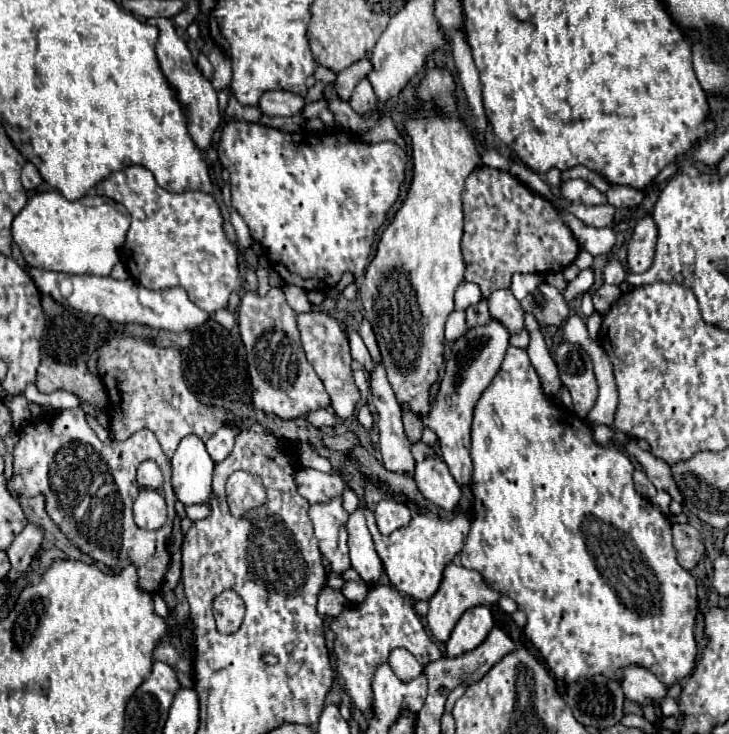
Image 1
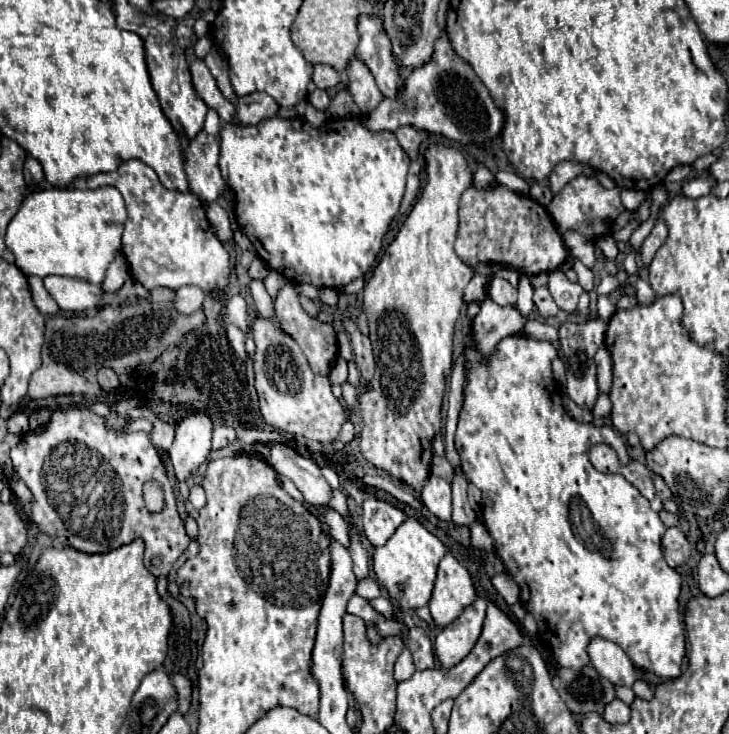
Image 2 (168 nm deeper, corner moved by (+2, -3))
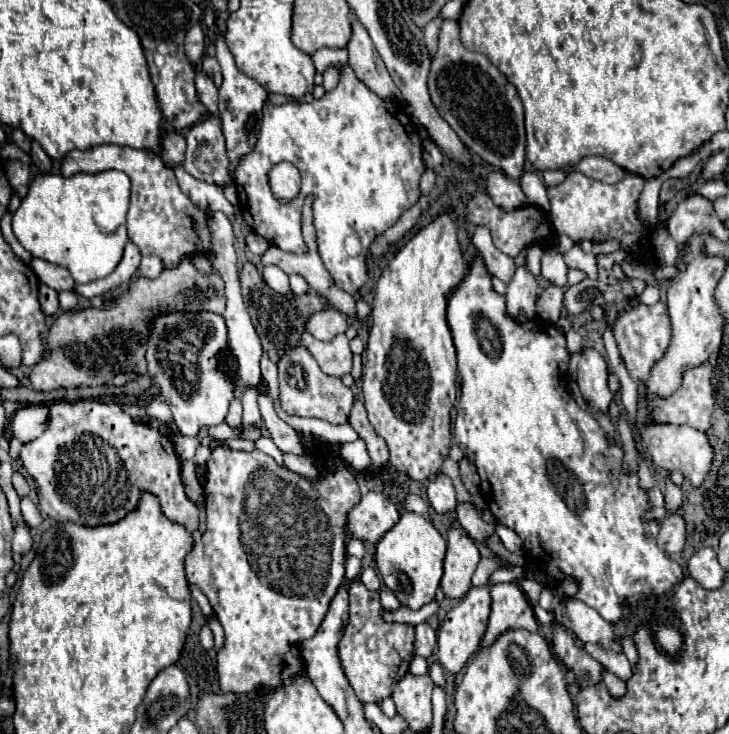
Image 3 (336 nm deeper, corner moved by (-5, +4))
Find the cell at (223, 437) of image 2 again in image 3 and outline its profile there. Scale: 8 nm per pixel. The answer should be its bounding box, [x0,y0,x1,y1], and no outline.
[226,400,242,428]

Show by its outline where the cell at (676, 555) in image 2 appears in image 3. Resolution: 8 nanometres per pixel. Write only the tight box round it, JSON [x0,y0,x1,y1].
[658,514,686,554]

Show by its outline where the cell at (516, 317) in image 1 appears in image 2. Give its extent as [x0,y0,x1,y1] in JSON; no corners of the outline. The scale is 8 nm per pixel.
[487,277,517,305]

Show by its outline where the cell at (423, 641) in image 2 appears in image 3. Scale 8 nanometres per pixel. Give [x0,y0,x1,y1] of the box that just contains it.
[428,662,446,688]

